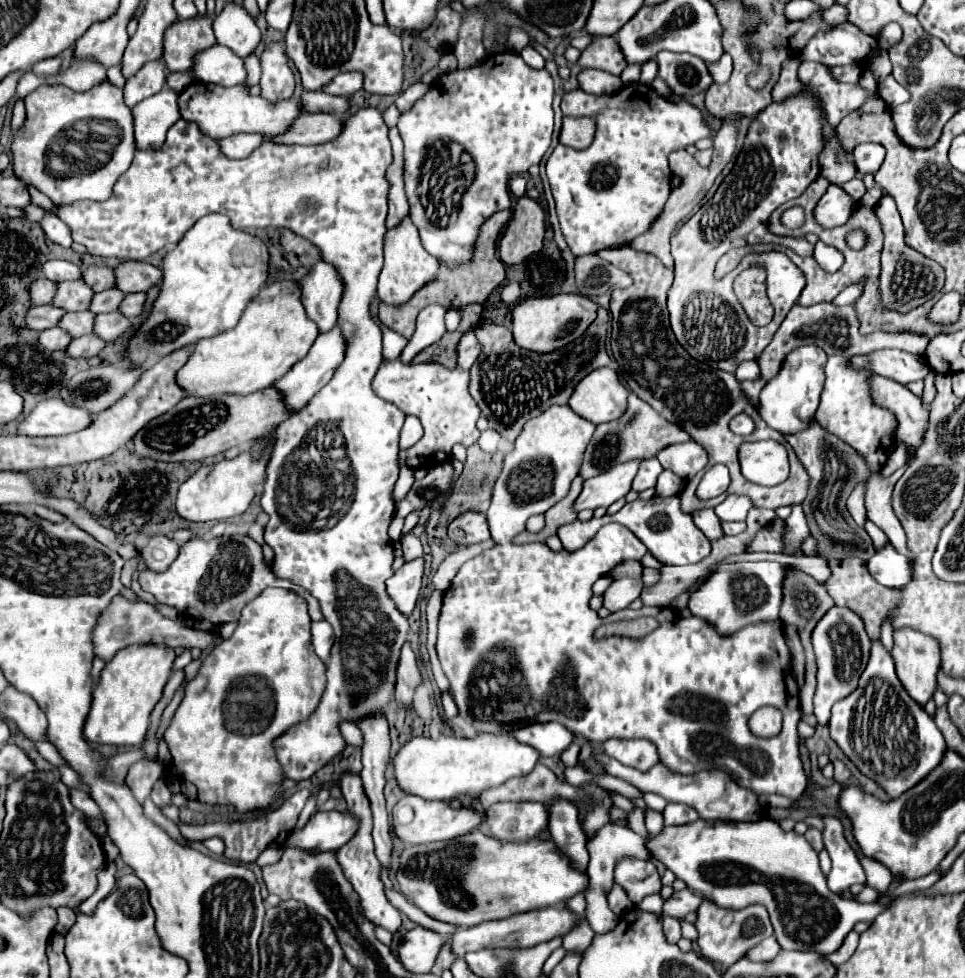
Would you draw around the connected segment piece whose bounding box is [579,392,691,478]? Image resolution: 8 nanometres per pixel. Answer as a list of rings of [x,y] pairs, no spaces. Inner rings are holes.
[[[631,392],[627,412],[613,422],[605,422],[605,424],[597,426],[597,430],[595,430],[587,450],[585,450],[579,476],[581,478],[593,478],[601,470],[609,470],[615,464],[623,464],[623,462],[629,462],[629,460],[653,458],[659,450],[667,448],[669,444],[689,442],[689,440],[691,440],[691,436],[687,432],[677,428],[677,424],[671,424],[665,418],[661,418],[657,412],[653,412],[653,408],[649,408],[649,404],[645,404],[643,400],[639,400]]]

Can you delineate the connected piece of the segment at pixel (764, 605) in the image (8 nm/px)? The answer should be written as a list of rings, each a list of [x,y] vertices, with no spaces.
[[[735,562],[719,564],[713,574],[709,574],[691,594],[689,610],[709,620],[721,634],[737,632],[745,624],[755,624],[761,620],[777,620],[781,608],[781,580],[783,566],[779,562]]]

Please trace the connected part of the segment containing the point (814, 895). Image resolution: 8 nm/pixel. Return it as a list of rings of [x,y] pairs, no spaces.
[[[769,818],[755,822],[697,820],[685,826],[665,826],[659,836],[647,836],[647,848],[695,894],[709,896],[721,908],[765,904],[783,950],[831,954],[853,930],[855,922],[871,922],[891,904],[861,904],[833,894],[821,874],[813,846],[803,836],[781,830]]]

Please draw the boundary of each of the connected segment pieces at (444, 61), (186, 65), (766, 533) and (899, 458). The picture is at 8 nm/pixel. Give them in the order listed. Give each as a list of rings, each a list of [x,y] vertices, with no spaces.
[[[453,53],[443,55],[438,63],[438,68],[441,70],[441,74],[445,72],[452,72],[453,70],[456,70],[457,67],[457,59]]]
[[[209,14],[195,16],[191,20],[175,20],[163,38],[163,62],[169,70],[191,72],[193,56],[215,42],[213,18]]]
[[[776,516],[771,524],[761,528],[751,544],[751,552],[781,552],[784,524],[784,520]]]
[[[897,442],[897,446],[895,446],[895,450],[893,450],[893,454],[889,456],[889,460],[887,460],[887,464],[881,468],[881,472],[883,472],[883,476],[887,478],[887,476],[891,476],[895,470],[899,470],[907,460],[909,460],[909,454],[913,454],[913,448],[909,448],[907,444],[901,444],[901,442]]]

